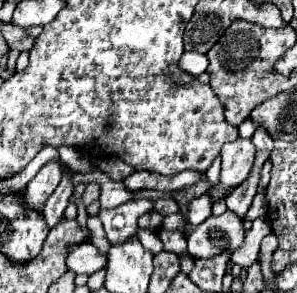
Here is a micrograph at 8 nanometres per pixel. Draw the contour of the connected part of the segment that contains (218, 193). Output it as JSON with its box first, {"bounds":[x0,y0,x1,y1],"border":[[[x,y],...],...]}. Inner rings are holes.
{"bounds":[208,138,256,202],"border":[[[238,138],[236,142],[228,142],[222,148],[222,170],[218,186],[208,190],[208,196],[212,202],[218,202],[226,198],[230,188],[236,188],[244,178],[248,176],[248,170],[252,168],[256,148],[252,146],[252,140]]]}

